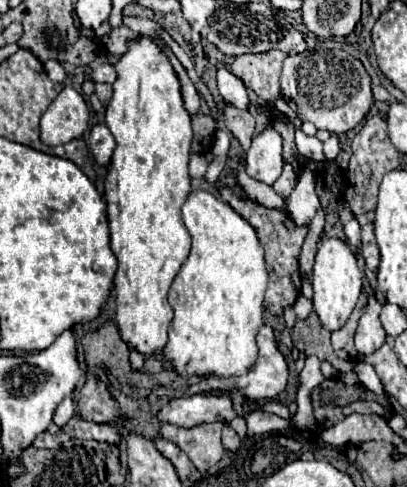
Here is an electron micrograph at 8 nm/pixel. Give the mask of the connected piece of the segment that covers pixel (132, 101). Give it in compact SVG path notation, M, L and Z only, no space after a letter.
M129 38L129 50L115 68L119 78L105 112L105 122L117 142L105 180L111 250L119 262L115 320L121 340L151 356L167 344L167 328L173 320L167 292L191 246L181 206L191 190L187 166L193 132L171 62L149 38Z

